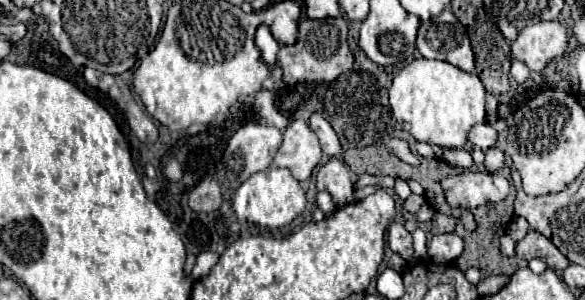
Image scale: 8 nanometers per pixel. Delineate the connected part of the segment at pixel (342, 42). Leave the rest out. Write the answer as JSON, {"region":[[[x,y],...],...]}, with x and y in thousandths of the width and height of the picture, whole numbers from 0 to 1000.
{"region":[[[590,60],[515,67],[508,140],[480,153],[474,213],[484,227],[484,273],[501,287],[508,273],[566,273],[579,247],[600,233],[603,180],[593,160],[593,73]]]}

